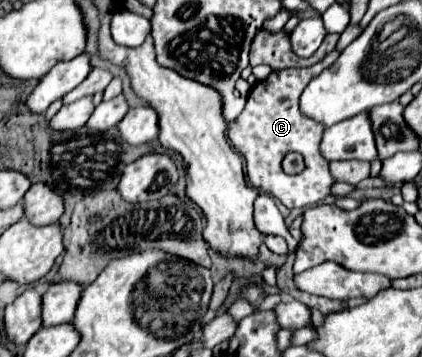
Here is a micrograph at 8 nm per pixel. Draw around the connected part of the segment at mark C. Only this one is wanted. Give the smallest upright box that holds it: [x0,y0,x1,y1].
[228,50,340,208]

